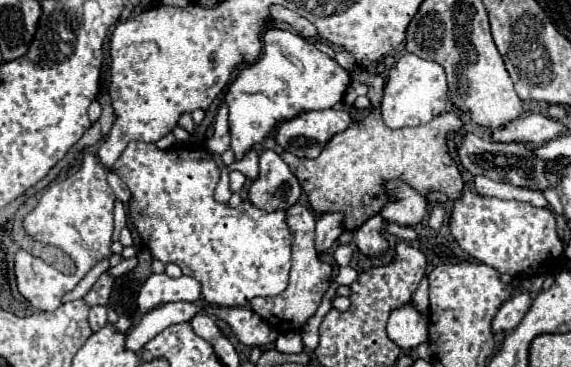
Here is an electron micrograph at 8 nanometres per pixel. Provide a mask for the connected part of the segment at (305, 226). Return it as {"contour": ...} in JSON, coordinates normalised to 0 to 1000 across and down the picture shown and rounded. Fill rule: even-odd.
{"contour":[[[513,559],[503,580],[499,580],[499,602],[513,635],[513,706],[510,706],[510,749],[506,749],[506,782],[485,804],[485,809],[447,809],[440,815],[436,837],[461,864],[485,907],[499,907],[499,902],[524,902],[555,847],[569,793],[580,777],[580,722],[562,711],[552,678],[552,591],[548,580],[531,564],[531,559]]]}

